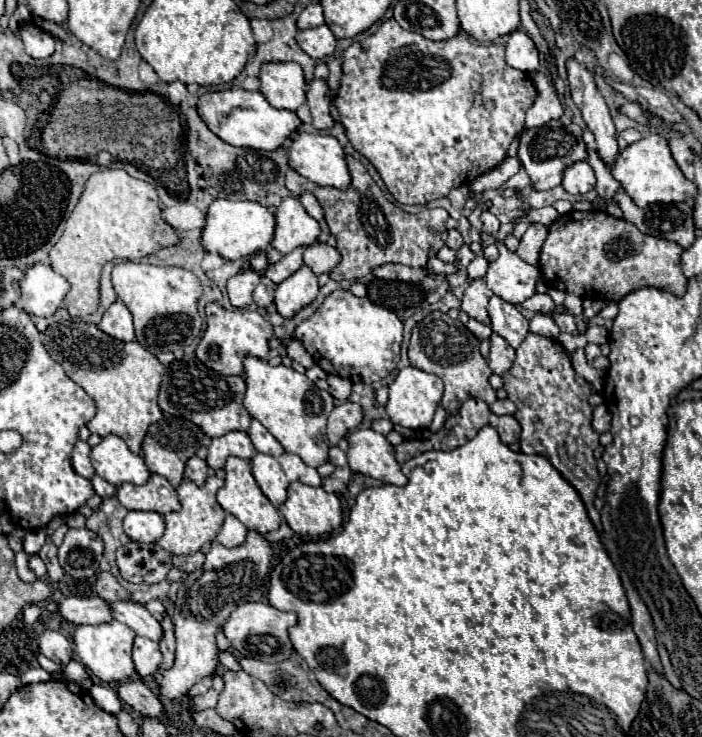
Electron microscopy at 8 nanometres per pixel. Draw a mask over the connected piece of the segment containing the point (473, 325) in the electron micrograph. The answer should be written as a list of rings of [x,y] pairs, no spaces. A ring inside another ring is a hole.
[[[474,318],[468,320],[466,328],[468,328],[468,330],[470,330],[478,340],[486,340],[486,338],[492,334],[492,328],[490,328],[490,326],[486,326],[486,324],[482,324],[482,322],[474,320]]]

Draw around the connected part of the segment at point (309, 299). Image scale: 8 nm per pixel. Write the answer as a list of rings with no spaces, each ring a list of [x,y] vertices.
[[[302,266],[290,278],[278,284],[274,304],[282,318],[292,318],[304,306],[312,304],[316,296],[318,296],[318,278],[308,266]]]

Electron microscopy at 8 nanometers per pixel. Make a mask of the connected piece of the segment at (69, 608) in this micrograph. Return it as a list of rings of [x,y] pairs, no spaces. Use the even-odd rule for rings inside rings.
[[[100,596],[92,598],[66,598],[60,606],[62,616],[74,624],[104,624],[112,622],[112,610]]]

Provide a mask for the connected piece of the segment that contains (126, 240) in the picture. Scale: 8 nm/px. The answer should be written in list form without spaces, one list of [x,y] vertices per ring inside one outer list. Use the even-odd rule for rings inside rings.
[[[100,170],[90,180],[86,182],[86,192],[82,194],[82,200],[70,214],[66,222],[66,230],[58,244],[50,250],[50,260],[54,272],[66,276],[70,280],[70,294],[66,296],[66,308],[70,316],[90,316],[98,310],[100,306],[100,272],[102,266],[110,260],[140,260],[142,256],[156,254],[162,248],[178,246],[178,232],[162,220],[162,208],[160,208],[160,198],[154,190],[152,184],[132,178],[124,170]]]

